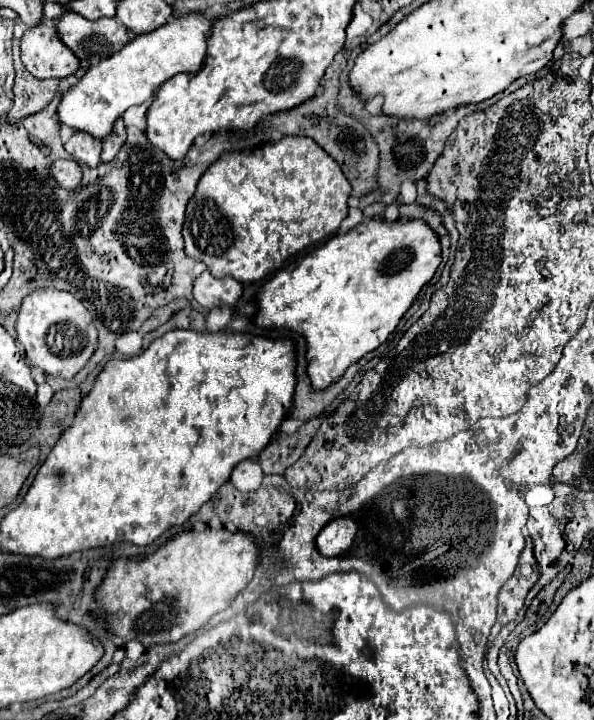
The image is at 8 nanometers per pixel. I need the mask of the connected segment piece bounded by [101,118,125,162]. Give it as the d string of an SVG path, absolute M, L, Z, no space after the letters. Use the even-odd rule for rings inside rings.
M119 118L119 120L115 122L115 126L113 126L111 136L109 136L107 140L103 140L101 162L111 162L111 160L117 156L117 152L121 150L123 142L125 142L125 126L123 126L123 120Z

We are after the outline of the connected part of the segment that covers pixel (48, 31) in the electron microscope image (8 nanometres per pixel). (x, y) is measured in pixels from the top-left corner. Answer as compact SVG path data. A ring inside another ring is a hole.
M45 22L25 30L21 38L21 62L35 78L61 80L81 68L79 58L63 46L57 28Z

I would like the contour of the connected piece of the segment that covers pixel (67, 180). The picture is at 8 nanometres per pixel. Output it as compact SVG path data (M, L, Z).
M55 160L51 164L51 174L63 188L75 188L81 180L81 168L75 160Z

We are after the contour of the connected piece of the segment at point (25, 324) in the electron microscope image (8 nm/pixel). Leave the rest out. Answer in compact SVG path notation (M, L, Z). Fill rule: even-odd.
M39 288L21 304L17 340L25 346L31 366L41 368L49 376L73 378L89 362L97 348L97 328L93 326L91 314L73 294L55 288Z

